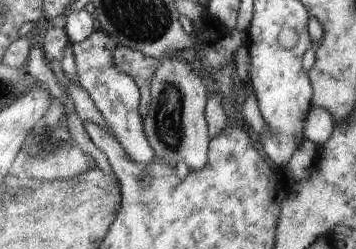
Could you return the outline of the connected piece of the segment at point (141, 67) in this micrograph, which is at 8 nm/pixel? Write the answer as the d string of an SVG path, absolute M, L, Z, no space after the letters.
M117 46L113 50L115 67L129 76L139 88L140 99L138 113L145 118L150 106L150 83L159 60L147 59L141 52L133 51L125 46Z

